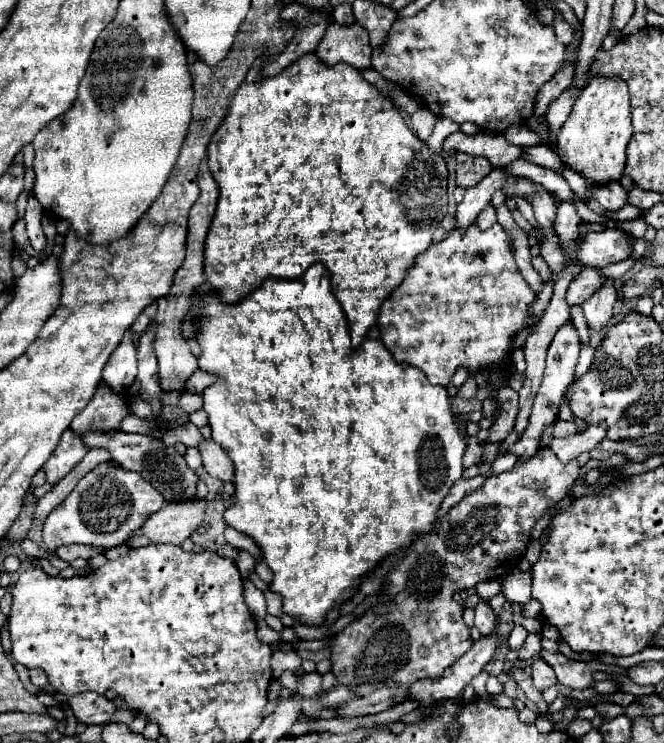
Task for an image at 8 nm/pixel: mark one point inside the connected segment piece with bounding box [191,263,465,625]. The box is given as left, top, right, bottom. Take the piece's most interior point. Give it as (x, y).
(341, 455)

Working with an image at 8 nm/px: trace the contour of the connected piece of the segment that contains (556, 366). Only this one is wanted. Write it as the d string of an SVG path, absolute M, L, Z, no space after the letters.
M567 321L567 323L557 331L557 335L553 337L553 341L551 341L551 345L549 345L549 351L547 351L547 367L545 367L543 383L541 383L541 387L539 387L539 391L537 391L537 397L535 397L535 403L533 403L533 409L531 409L529 425L527 425L525 433L521 435L521 439L519 439L513 447L508 449L509 453L517 455L517 461L519 461L519 463L525 463L525 461L529 461L533 455L537 455L539 445L541 445L541 435L543 435L543 431L557 419L561 395L565 393L565 387L573 381L573 375L575 375L577 357L579 357L579 335L577 335L577 329Z

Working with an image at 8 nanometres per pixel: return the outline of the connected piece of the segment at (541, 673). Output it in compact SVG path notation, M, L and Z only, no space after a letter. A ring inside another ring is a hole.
M535 659L531 663L531 677L533 677L533 683L539 691L545 691L545 689L557 685L557 677L555 677L553 667L547 665L543 659Z

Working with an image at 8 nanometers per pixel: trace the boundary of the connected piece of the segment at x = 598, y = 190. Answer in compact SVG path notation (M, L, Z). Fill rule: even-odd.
M609 181L605 185L589 187L589 191L591 191L591 197L599 201L601 207L607 211L617 211L627 203L627 191L619 181Z

